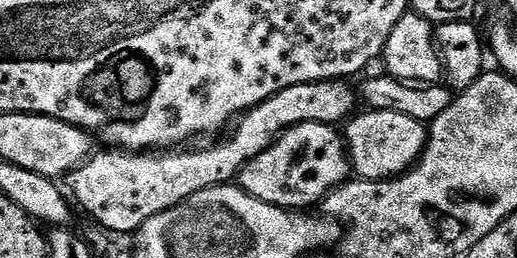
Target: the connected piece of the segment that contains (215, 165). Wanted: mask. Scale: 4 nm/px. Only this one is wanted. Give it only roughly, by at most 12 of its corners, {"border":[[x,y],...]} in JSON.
{"border":[[345,80],[296,83],[207,149],[95,152],[66,174],[76,205],[137,234],[231,184],[300,123],[355,112]]}

